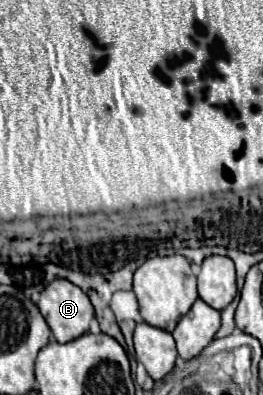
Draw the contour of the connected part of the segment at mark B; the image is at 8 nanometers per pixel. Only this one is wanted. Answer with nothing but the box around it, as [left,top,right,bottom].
[38,279,94,343]

